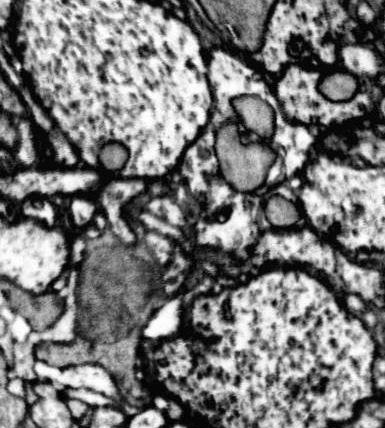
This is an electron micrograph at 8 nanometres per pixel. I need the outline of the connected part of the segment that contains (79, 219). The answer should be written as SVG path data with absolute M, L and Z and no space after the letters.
M74 196L74 198L70 200L68 212L70 212L70 218L72 218L72 222L74 222L76 232L80 232L84 226L90 224L90 220L94 218L94 214L98 212L98 204L96 204L96 200L90 198L90 196Z

